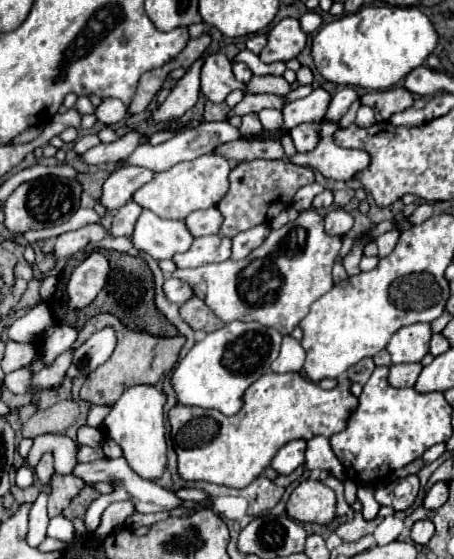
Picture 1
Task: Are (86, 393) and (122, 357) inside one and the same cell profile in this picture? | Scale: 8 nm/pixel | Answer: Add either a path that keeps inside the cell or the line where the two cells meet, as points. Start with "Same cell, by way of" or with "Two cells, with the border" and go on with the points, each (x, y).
Same cell, by way of (107, 382)

